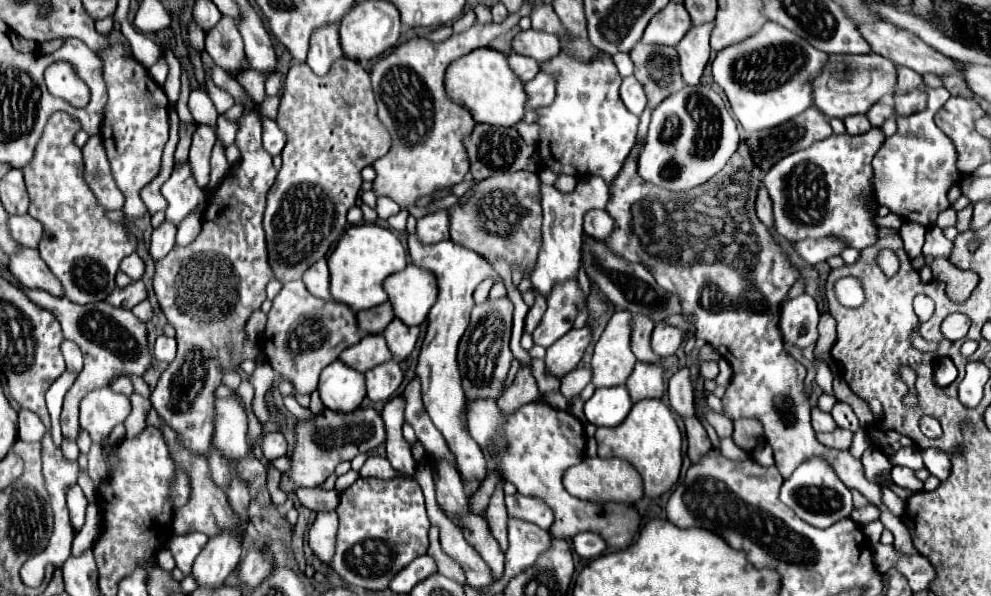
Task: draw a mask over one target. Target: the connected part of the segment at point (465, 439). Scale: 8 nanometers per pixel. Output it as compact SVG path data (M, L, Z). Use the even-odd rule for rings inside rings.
M409 235L409 255L411 261L417 267L425 267L437 275L439 283L439 299L435 307L429 313L429 325L423 339L419 363L417 363L417 375L421 379L423 389L423 403L425 409L435 423L435 427L445 433L445 439L449 443L449 449L457 455L457 467L461 467L461 475L469 475L469 479L485 479L485 459L481 459L481 447L467 435L467 431L461 425L461 413L465 407L465 393L461 387L461 375L457 369L457 345L469 327L469 315L475 307L473 303L473 291L475 287L492 277L494 283L502 280L498 273L485 263L475 251L449 241L433 243L429 247L415 241L415 235Z

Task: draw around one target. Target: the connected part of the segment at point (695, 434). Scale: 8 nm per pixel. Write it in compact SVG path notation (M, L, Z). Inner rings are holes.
M693 417L693 419L685 419L685 427L687 427L687 455L691 459L691 463L699 463L711 449L711 441L707 437L705 427Z

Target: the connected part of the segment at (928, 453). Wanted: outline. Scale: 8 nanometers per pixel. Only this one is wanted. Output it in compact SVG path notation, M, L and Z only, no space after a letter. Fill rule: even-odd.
M923 449L923 463L931 467L931 475L937 479L947 479L951 471L951 457L941 449Z

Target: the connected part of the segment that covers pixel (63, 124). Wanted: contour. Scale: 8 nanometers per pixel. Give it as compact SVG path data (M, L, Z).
M65 113L51 115L51 119L45 127L45 133L41 137L41 143L37 145L35 157L23 169L23 175L25 175L27 193L31 199L29 215L35 217L43 225L39 253L41 253L43 261L47 263L47 267L51 269L51 273L57 275L57 279L61 281L63 295L77 305L87 305L87 303L103 301L115 289L115 273L119 269L121 259L135 251L135 239L129 237L129 233L121 225L115 225L113 221L109 221L105 217L105 209L97 207L93 193L89 191L89 187L85 187L81 149L73 143L73 135L79 129L81 127L73 117L69 117Z

